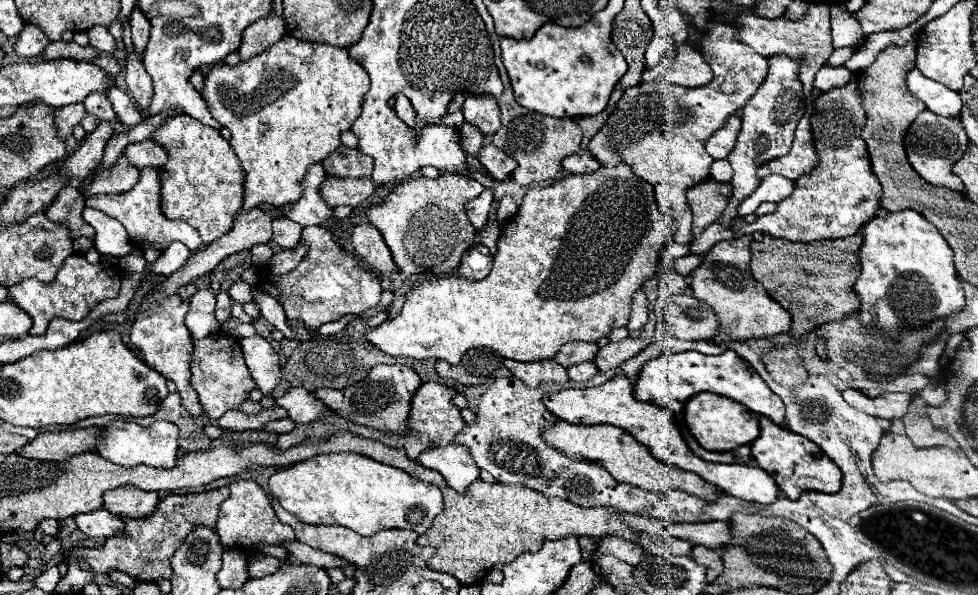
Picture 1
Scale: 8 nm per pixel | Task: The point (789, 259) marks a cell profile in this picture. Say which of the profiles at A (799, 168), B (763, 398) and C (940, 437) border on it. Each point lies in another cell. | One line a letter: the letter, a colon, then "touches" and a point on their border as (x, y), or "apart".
A: apart
B: apart
C: apart

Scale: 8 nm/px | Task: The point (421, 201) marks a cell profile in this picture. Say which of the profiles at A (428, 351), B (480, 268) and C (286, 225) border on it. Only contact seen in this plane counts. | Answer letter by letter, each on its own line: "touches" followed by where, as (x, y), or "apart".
A: touches (442, 276)
B: touches (464, 254)
C: apart

